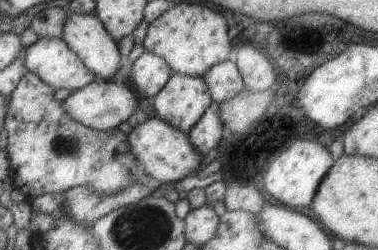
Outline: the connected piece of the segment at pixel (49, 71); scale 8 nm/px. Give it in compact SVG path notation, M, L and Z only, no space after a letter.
M39 38L25 49L26 70L56 90L81 90L98 79L61 38Z

